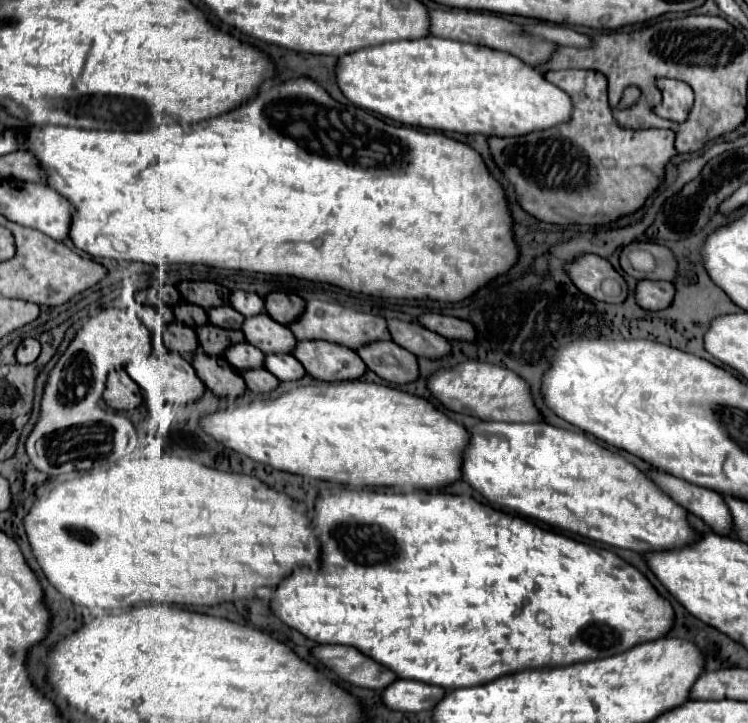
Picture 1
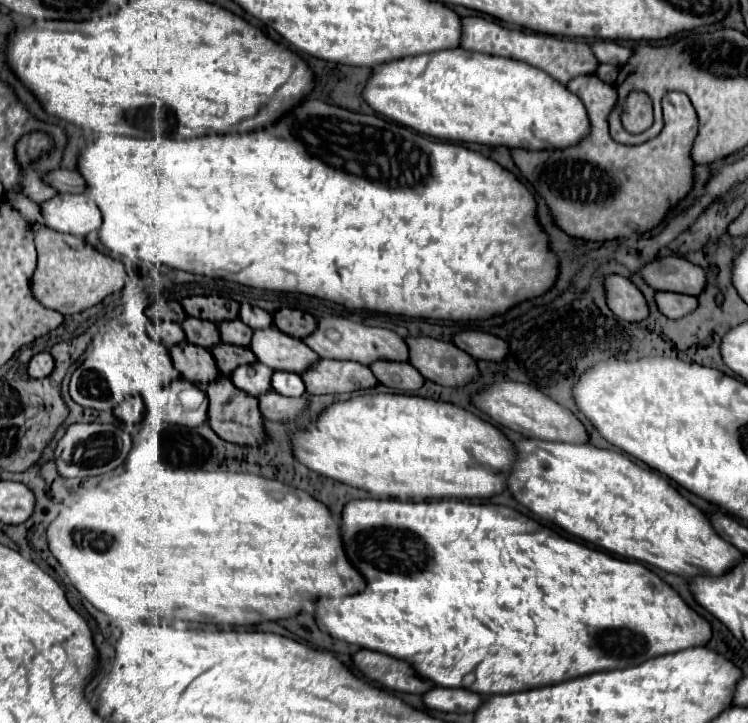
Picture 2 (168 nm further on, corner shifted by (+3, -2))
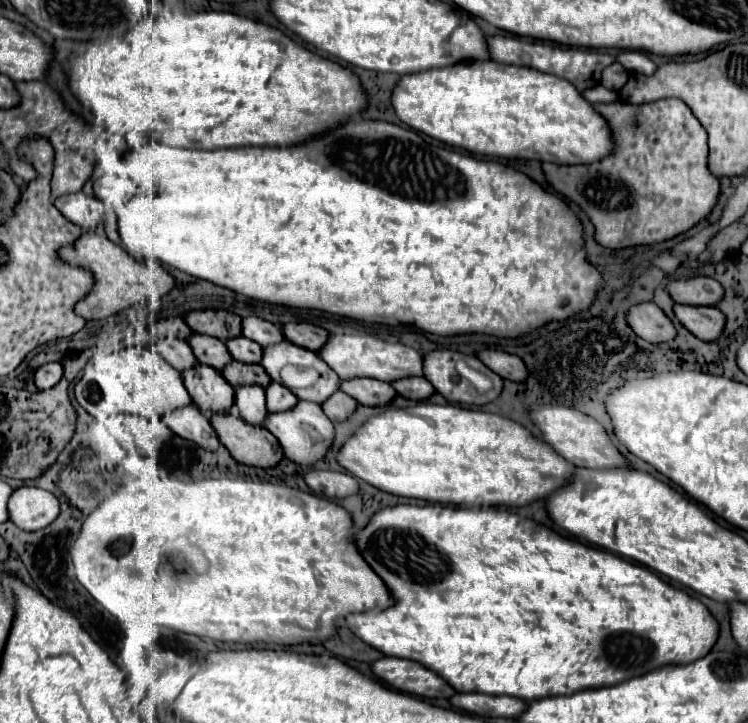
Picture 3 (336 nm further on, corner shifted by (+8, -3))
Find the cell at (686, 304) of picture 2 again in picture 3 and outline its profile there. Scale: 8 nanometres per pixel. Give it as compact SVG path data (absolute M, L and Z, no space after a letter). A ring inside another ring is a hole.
M675 304L673 312L677 320L701 340L713 340L713 336L721 332L721 324L725 324L725 316L721 316L715 306Z

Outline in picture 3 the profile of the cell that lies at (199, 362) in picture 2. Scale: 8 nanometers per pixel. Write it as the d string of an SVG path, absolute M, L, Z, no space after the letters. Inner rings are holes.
M197 362L193 368L185 370L181 376L189 396L205 414L231 410L233 386L221 376L219 370Z

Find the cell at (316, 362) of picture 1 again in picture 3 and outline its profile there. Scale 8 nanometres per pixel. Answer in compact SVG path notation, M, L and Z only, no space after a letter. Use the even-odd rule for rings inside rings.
M353 378L353 380L341 380L339 390L355 398L357 402L365 406L381 406L387 404L395 392L391 384L375 380L375 378Z

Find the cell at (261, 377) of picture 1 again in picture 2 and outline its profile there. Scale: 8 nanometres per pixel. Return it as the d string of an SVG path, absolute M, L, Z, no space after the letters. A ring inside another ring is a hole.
M276 391L264 393L260 399L260 411L268 421L294 421L308 405L308 397L282 397Z

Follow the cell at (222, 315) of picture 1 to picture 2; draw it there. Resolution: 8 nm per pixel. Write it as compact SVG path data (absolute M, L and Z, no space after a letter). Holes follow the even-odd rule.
M240 319L236 321L224 321L218 325L220 329L220 337L224 343L230 345L242 345L242 347L250 347L250 339L252 339L252 329L248 325L244 325Z

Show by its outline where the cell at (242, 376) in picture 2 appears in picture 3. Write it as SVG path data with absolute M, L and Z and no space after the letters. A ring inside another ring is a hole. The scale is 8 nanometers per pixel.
M259 384L237 386L235 388L235 408L241 416L245 416L251 424L261 424L261 416L265 416L265 388Z

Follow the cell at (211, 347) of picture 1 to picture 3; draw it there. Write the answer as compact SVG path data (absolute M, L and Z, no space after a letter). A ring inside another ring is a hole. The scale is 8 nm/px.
M237 360L227 364L221 370L221 374L225 376L225 380L231 386L237 386L237 384L261 384L261 386L267 386L271 382L267 372L261 368L261 364L245 364L245 362L237 362Z

